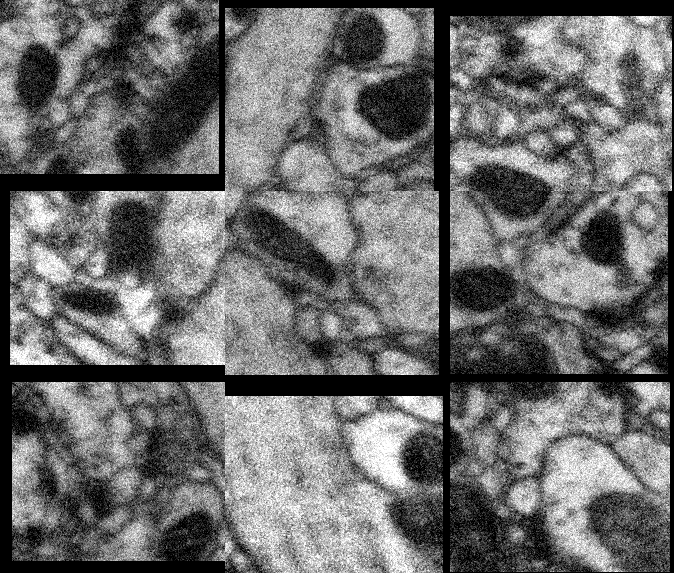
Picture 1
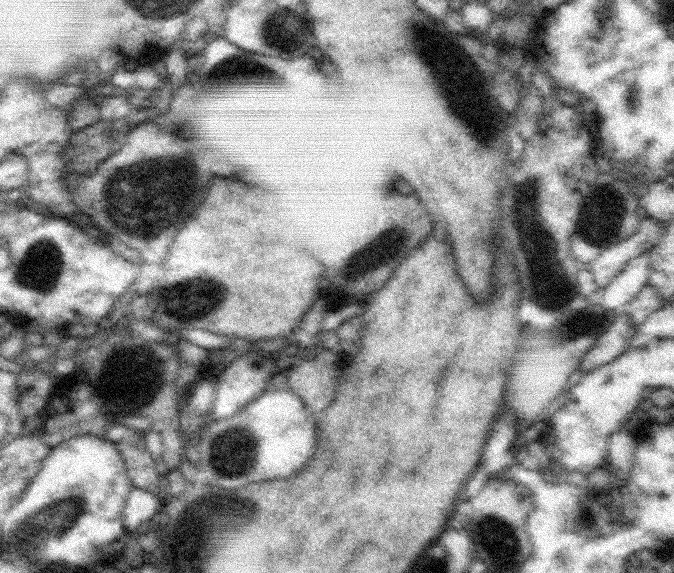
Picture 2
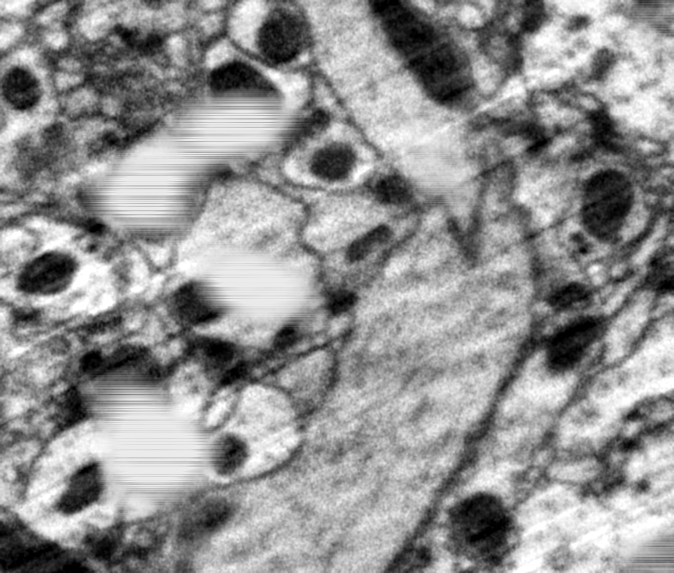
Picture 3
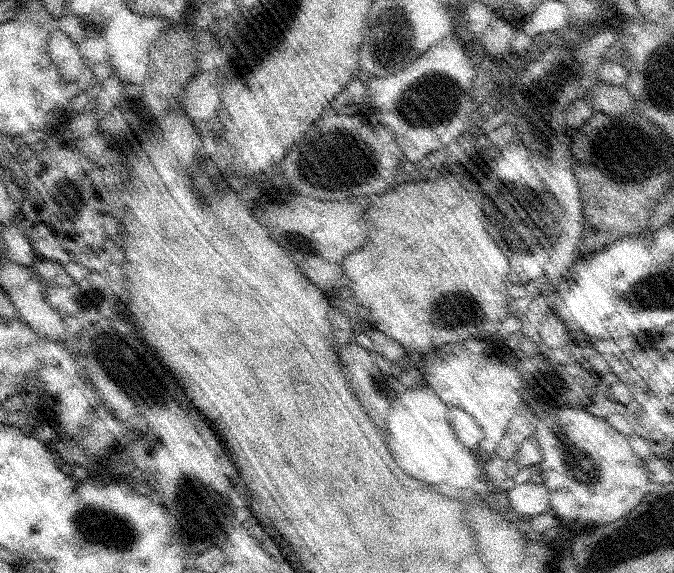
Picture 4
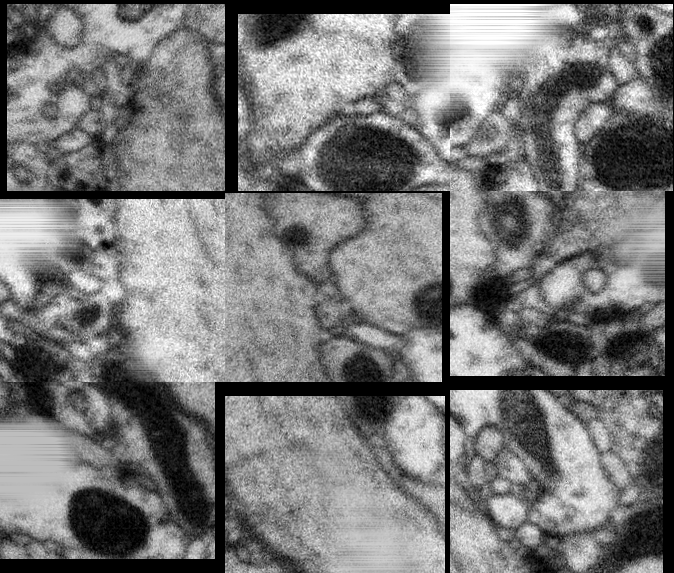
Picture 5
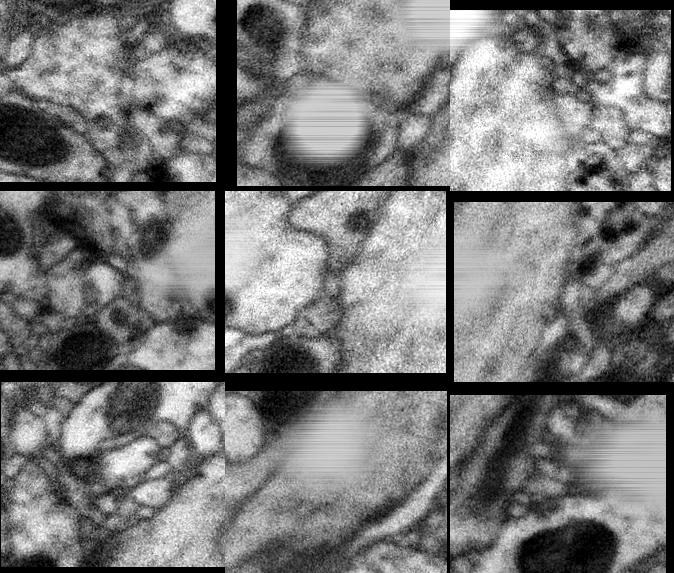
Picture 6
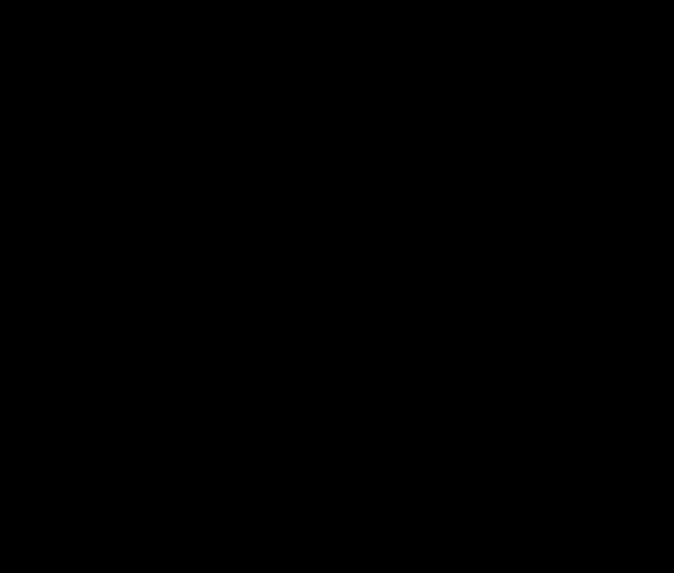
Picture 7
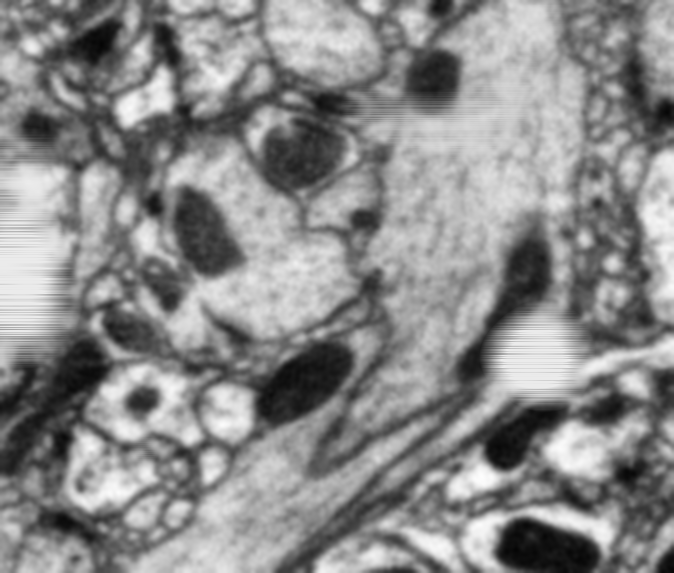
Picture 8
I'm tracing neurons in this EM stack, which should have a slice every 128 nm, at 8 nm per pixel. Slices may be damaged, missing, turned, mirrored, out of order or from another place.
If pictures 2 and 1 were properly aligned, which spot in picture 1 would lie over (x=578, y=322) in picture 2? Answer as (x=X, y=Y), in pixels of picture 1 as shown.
(x=98, y=305)

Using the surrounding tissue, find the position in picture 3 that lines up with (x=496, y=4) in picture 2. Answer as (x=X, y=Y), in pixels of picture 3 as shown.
(x=486, y=2)

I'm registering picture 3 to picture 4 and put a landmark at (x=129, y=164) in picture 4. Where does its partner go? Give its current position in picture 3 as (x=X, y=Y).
(x=538, y=165)

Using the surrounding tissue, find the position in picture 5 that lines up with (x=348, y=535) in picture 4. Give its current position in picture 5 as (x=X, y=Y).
(x=332, y=547)

